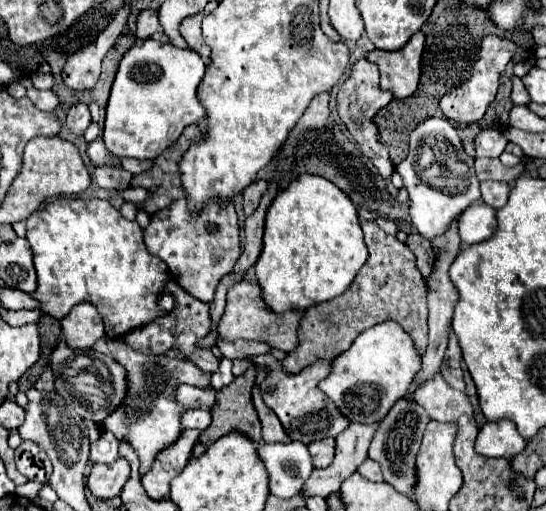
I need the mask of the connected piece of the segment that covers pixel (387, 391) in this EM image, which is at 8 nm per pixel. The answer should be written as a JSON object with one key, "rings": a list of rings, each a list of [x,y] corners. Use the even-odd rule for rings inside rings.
{"rings":[[[385,321],[365,329],[355,339],[349,351],[335,357],[331,375],[325,377],[319,387],[327,397],[333,399],[337,409],[347,419],[357,423],[371,423],[381,421],[395,405],[395,401],[399,401],[407,393],[419,369],[421,355],[415,349],[415,343],[407,335],[407,331],[395,321]]]}

